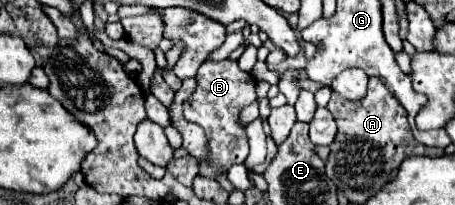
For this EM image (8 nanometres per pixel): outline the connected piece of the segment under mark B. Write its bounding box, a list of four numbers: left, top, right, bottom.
[184,61,256,179]

